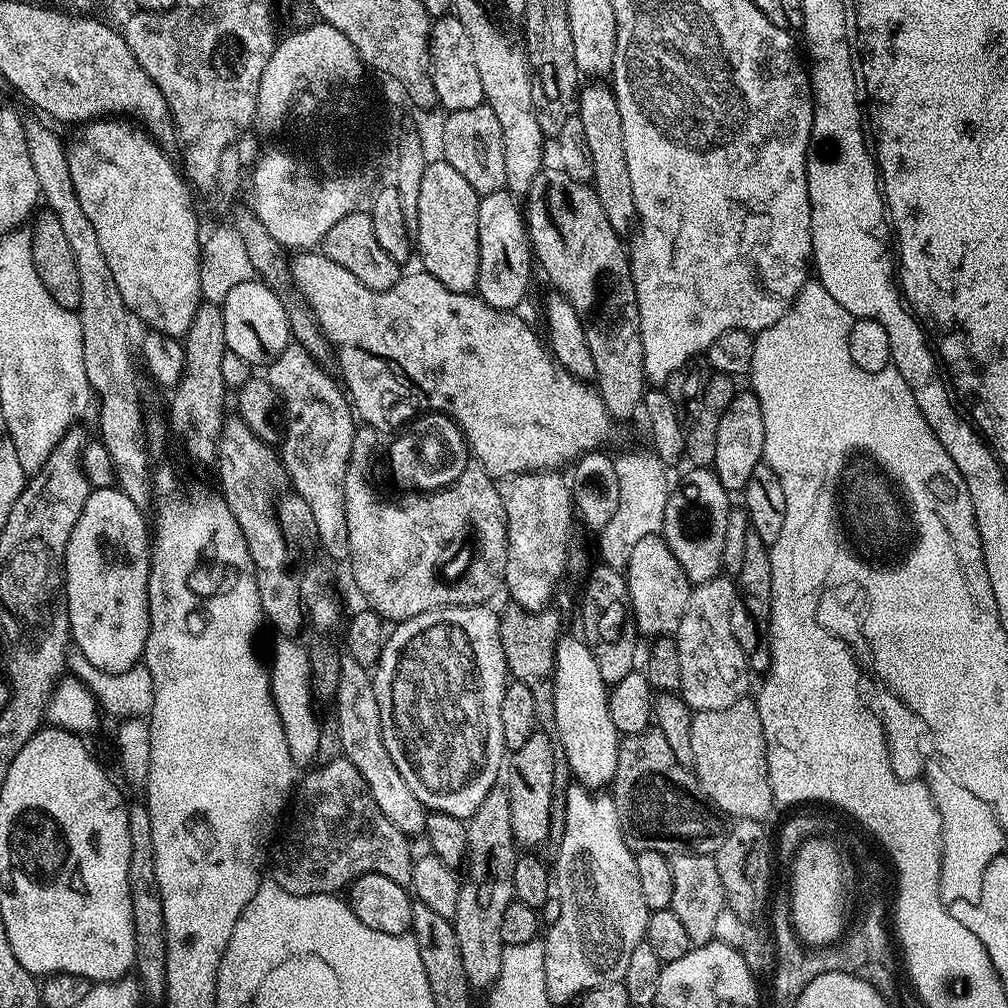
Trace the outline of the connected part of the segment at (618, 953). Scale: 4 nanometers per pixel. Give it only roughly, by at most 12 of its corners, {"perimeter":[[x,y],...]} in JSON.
{"perimeter":[[572,782],[553,1005],[619,984],[649,910],[611,795]]}

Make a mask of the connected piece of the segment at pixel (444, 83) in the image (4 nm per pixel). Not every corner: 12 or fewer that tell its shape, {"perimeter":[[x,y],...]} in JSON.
{"perimeter":[[455,14],[428,30],[428,69],[445,113],[484,103],[470,34]]}

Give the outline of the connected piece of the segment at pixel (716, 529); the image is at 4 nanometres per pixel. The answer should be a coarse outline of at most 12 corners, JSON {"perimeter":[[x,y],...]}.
{"perimeter":[[689,467],[662,535],[695,586],[721,575],[730,494]]}

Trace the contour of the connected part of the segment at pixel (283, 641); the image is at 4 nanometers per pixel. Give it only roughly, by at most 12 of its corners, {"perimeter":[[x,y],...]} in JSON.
{"perimeter":[[276,639],[272,700],[291,760],[309,767],[320,728],[309,690],[309,651]]}

